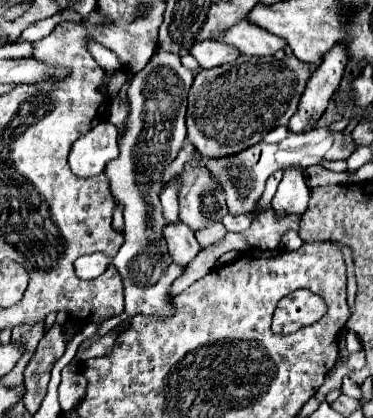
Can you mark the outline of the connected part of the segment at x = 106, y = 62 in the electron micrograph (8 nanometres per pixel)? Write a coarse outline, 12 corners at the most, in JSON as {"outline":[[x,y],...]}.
{"outline":[[86,40],[90,54],[106,72],[122,68],[108,48]]}

